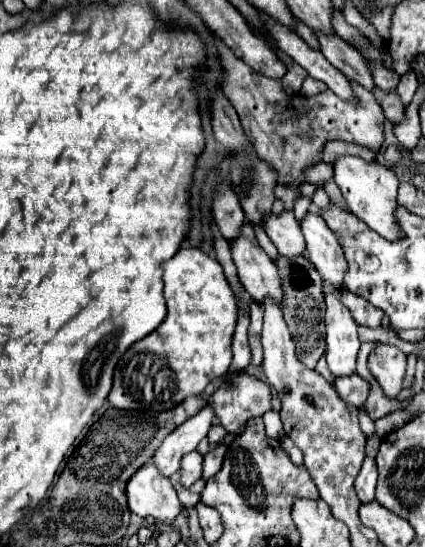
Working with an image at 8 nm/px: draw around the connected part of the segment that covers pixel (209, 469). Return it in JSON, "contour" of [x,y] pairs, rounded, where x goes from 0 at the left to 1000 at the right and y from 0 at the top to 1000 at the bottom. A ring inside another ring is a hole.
{"contour":[[[522,810],[522,814],[504,817],[499,824],[489,824],[480,832],[480,868],[475,868],[475,876],[494,876],[518,861],[522,843],[527,843],[527,828],[532,828],[532,814]]]}

